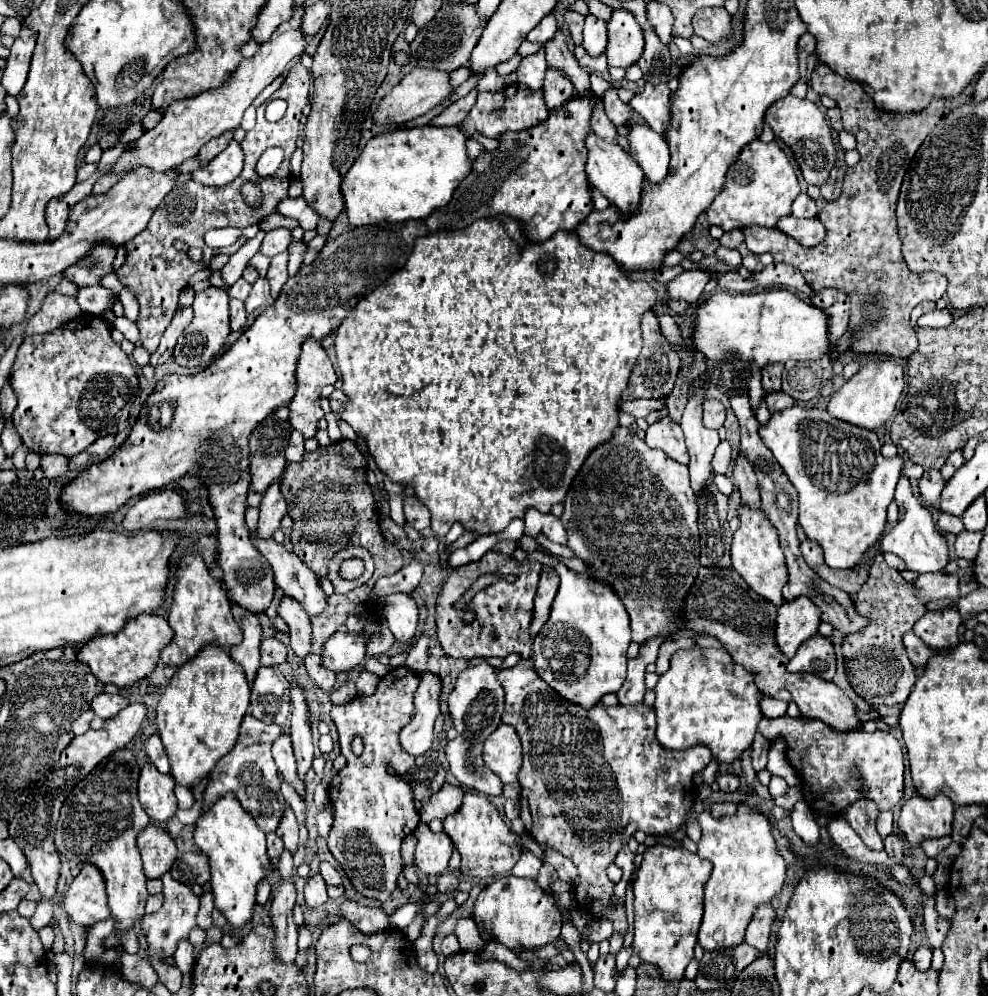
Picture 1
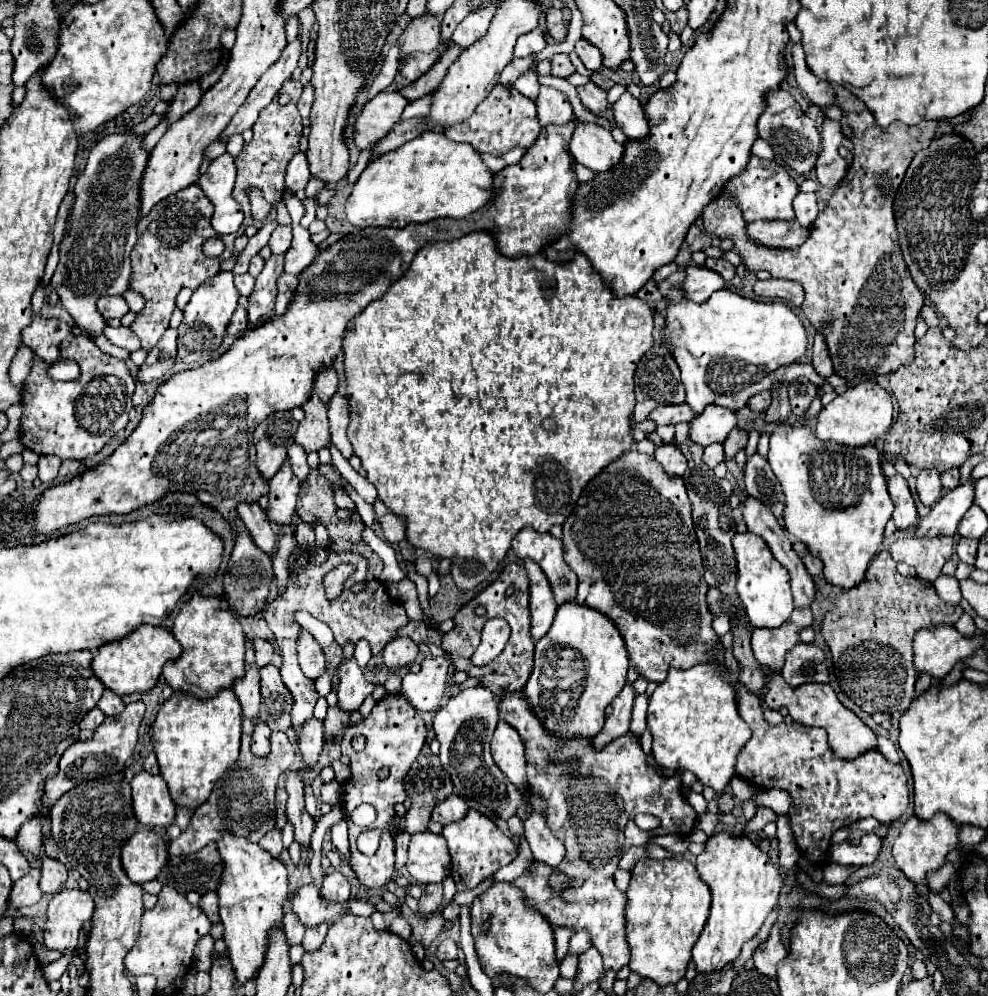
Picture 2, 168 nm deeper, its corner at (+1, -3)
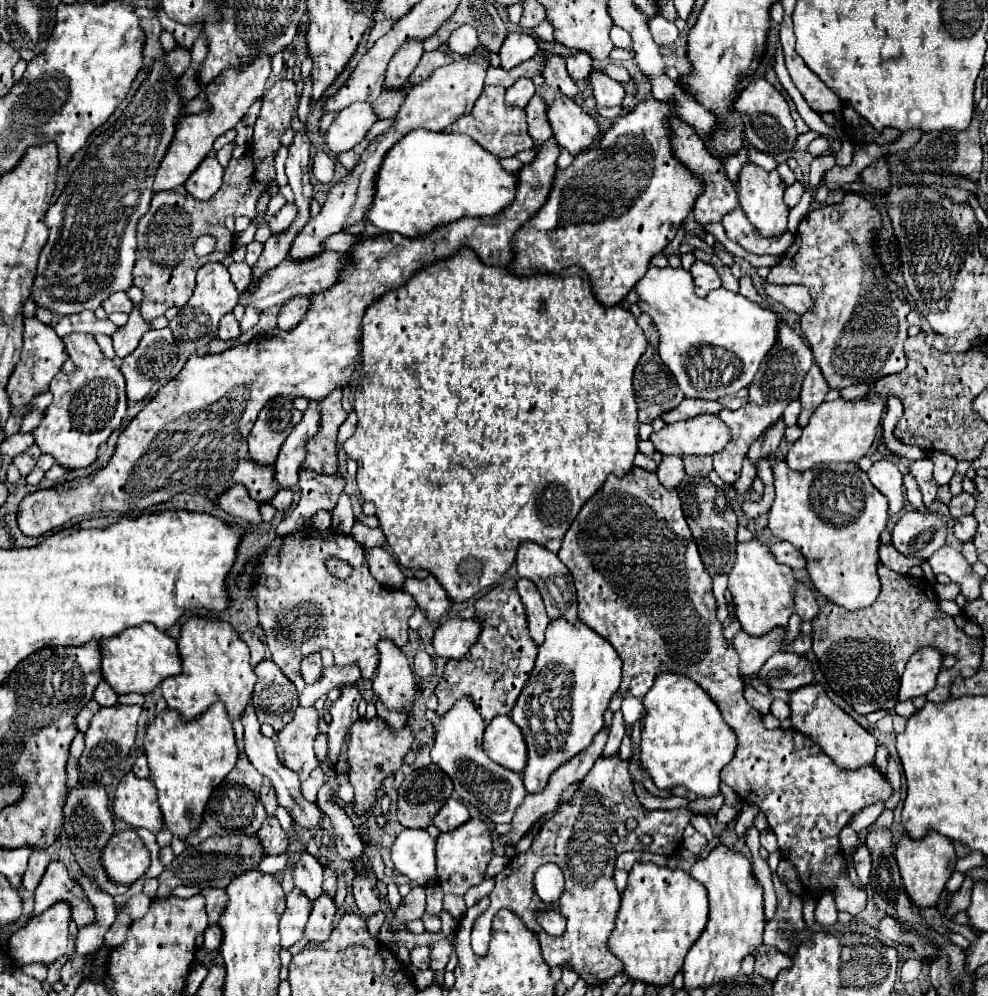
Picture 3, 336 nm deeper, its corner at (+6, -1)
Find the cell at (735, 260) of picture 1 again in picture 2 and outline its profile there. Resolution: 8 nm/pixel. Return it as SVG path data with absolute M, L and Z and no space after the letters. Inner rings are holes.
M706 258L706 266L708 266L708 268L714 268L714 270L726 280L726 286L730 286L730 280L732 280L734 274L736 274L736 268L734 268L730 262L726 262L726 260L722 260L722 258Z

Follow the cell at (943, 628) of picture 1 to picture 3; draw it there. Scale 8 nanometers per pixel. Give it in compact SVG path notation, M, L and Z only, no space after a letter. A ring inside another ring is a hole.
M919 648L917 654L909 658L901 676L899 700L909 700L933 690L937 674L941 670L941 660L943 652L937 652L937 648Z

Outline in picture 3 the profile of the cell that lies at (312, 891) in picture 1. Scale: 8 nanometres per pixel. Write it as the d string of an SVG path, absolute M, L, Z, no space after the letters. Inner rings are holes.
M293 888L287 894L287 908L285 908L285 912L281 916L281 924L279 924L283 948L289 948L303 936L309 912L311 912L311 904L309 904L309 900L305 900L305 892L299 892L299 888Z

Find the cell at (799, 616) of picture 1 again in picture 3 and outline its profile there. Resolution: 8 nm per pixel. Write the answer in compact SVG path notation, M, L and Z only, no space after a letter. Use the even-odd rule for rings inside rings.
M773 628L765 636L749 636L743 630L733 638L733 648L741 658L739 672L743 676L759 674L763 664L781 648L781 640L785 636L783 628Z

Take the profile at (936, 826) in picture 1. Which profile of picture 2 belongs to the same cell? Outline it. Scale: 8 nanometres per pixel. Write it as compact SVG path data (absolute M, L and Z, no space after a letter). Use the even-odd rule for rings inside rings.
M936 814L930 822L918 822L918 818L912 816L902 826L892 854L894 854L898 868L906 874L906 878L918 886L918 884L928 884L926 880L928 872L942 868L948 852L956 846L958 846L958 826L954 826L950 818L946 818L944 814Z

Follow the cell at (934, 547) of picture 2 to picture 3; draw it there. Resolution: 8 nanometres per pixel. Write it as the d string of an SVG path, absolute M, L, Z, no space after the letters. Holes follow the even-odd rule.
M879 544L879 558L885 566L889 566L891 570L899 572L899 574L907 574L909 568L913 566L921 566L925 560L917 560L913 556L903 556L901 552L897 552L897 548L893 548L891 544Z

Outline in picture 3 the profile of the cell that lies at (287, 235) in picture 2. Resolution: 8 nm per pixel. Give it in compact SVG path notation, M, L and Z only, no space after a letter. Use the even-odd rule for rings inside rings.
M285 204L269 222L269 230L271 234L275 232L285 232L285 228L289 228L289 224L293 222L293 218L297 216L297 208L293 204Z

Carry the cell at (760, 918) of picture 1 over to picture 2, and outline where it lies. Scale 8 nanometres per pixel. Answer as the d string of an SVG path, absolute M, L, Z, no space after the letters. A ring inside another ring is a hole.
M774 926L770 930L770 936L768 940L754 952L754 964L756 964L756 970L770 976L770 978L776 978L776 966L780 960L784 960L788 956L788 950L784 948L782 940L780 940L780 932L778 928Z

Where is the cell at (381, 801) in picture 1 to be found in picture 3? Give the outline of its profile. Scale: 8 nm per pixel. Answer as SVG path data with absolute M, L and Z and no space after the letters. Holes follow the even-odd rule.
M375 716L371 720L359 718L351 726L347 742L347 762L349 762L349 780L355 788L355 798L351 802L355 822L367 820L369 812L377 802L377 790L383 786L383 780L387 776L393 776L403 766L403 758L413 748L413 744L415 734L411 730L411 724L405 724L403 728L391 728L383 718Z

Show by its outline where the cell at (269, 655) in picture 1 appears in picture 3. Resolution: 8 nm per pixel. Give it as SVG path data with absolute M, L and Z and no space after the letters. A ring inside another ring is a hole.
M245 632L245 634L241 634L241 638L245 640L245 644L251 650L251 664L253 666L257 666L261 660L265 660L265 644L253 632Z

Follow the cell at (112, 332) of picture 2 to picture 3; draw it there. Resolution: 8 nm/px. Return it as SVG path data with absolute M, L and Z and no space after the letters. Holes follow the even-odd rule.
M85 310L73 316L65 316L59 320L55 326L55 332L59 336L71 334L71 332L83 332L83 334L115 334L119 326L115 326L109 318L107 320L97 320L93 312Z

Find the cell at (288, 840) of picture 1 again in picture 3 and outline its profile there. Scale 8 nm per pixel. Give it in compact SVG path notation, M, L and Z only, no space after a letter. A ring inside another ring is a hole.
M263 780L263 788L261 788L261 792L259 792L259 798L261 798L267 814L269 814L269 816L275 816L275 810L279 808L279 804L277 804L277 796L275 796L269 780Z

